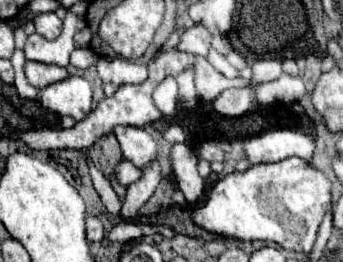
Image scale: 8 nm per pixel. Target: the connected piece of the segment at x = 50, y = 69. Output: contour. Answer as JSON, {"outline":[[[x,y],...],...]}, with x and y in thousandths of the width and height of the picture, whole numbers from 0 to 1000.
{"outline":[[[108,233],[73,240],[73,294],[108,340],[120,340],[125,324],[149,324],[160,309],[178,309],[195,286],[201,286],[195,263],[166,256],[166,248],[131,248],[131,240],[108,240]]]}

